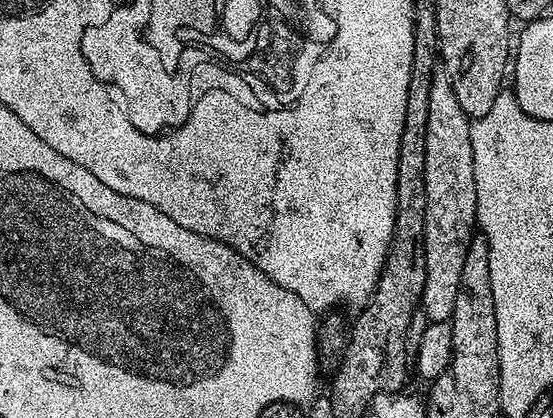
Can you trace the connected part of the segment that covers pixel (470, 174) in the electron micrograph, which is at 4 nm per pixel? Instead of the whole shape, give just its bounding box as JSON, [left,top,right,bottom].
[419,69,477,322]

